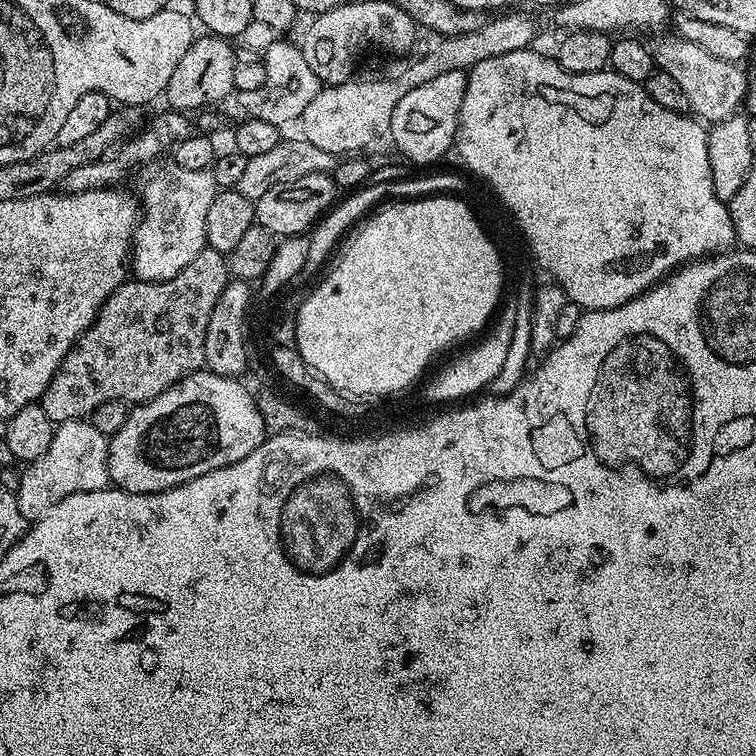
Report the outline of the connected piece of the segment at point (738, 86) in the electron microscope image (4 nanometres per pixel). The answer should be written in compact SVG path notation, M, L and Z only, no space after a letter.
M675 34L663 36L656 38L661 38L661 40L651 41L652 61L656 63L659 71L670 74L670 78L675 78L678 86L682 86L691 111L704 122L719 122L737 115L739 108L736 107L743 102L744 95L748 92L748 80L744 77L743 67L740 64L727 64L722 58L714 58L714 54L710 54L710 50L702 50L702 46L694 46L694 42L681 40Z

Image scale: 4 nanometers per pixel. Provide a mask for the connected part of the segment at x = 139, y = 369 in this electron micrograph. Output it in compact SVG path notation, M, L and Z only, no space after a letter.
M207 246L200 251L198 258L194 258L194 262L190 262L190 266L186 266L186 270L174 274L174 278L162 282L150 282L149 280L135 278L125 279L124 283L118 286L118 290L114 290L114 294L110 294L107 302L100 307L100 313L96 315L95 322L87 330L80 333L80 339L73 344L71 350L66 354L66 358L54 374L54 378L50 378L50 384L46 386L46 390L38 401L42 410L46 410L46 418L50 418L53 425L65 424L77 418L91 417L92 411L98 406L102 406L102 402L127 400L129 405L132 406L143 404L145 400L152 400L158 394L165 392L171 384L178 383L183 376L188 376L191 372L201 371L205 367L206 326L210 326L210 314L214 314L214 306L218 306L218 298L222 298L222 290L226 290L229 279L229 261L226 259L225 253Z

